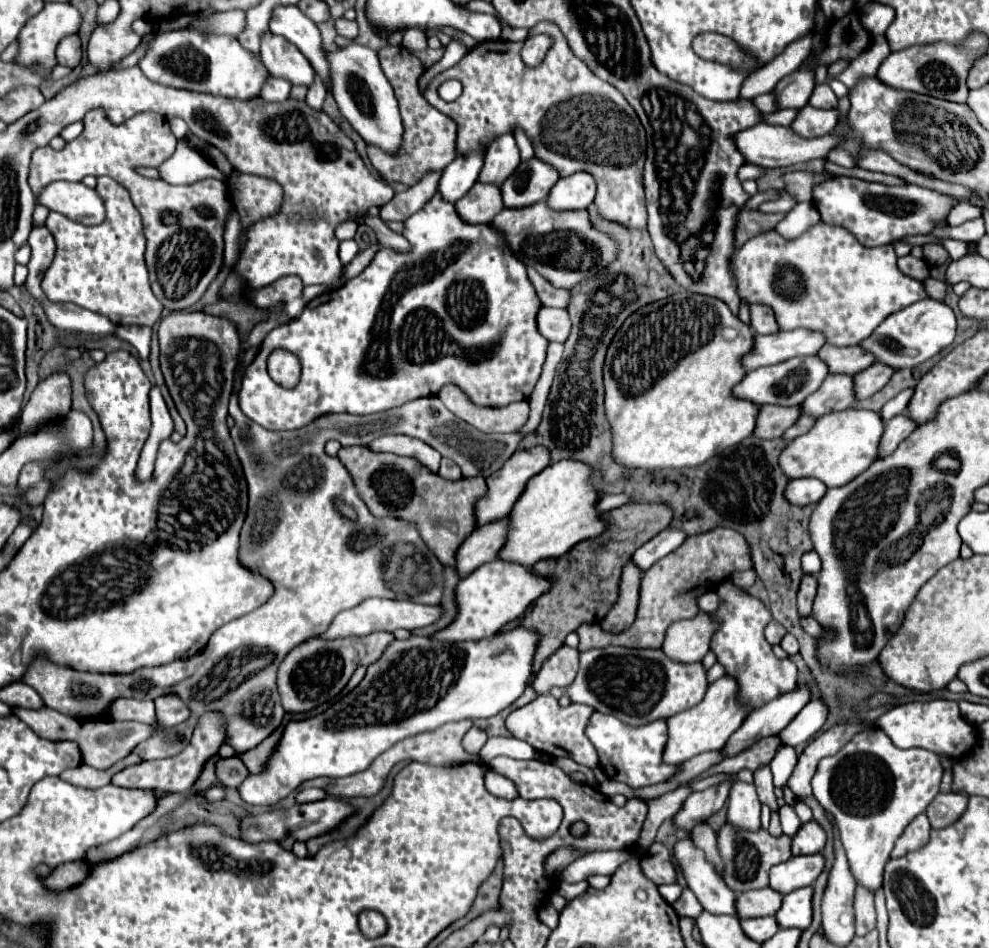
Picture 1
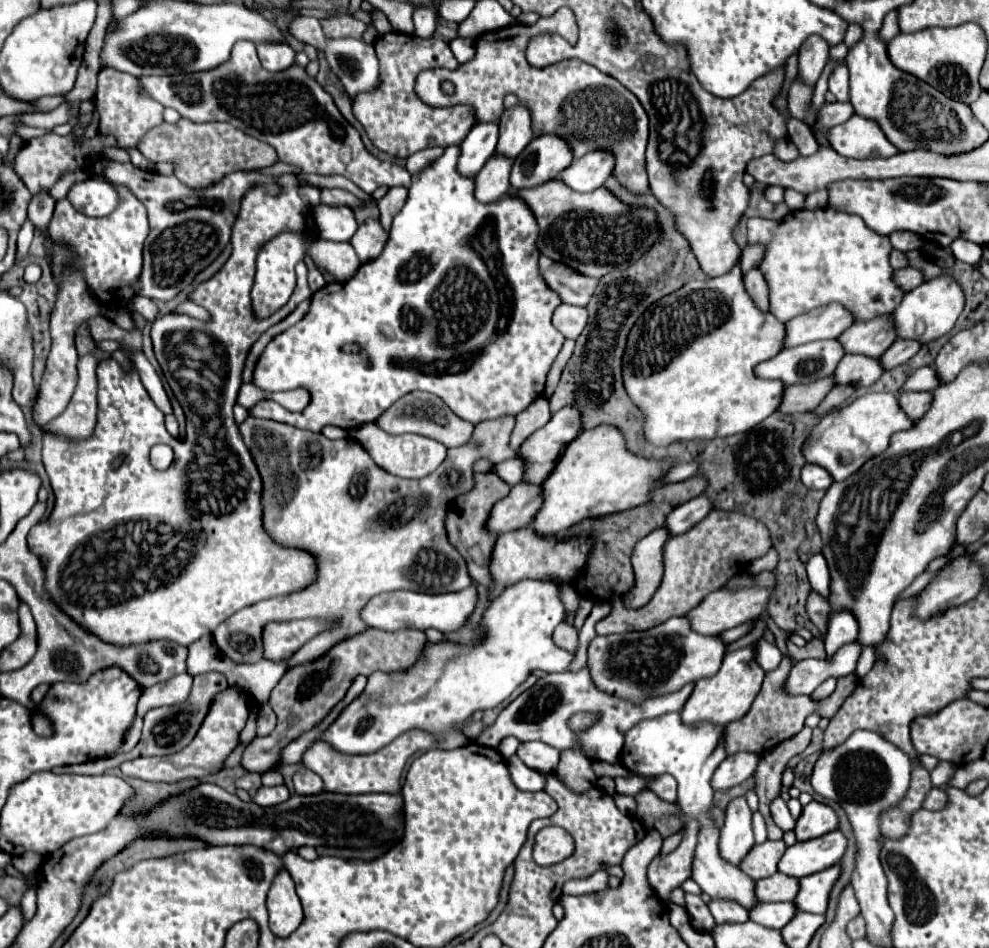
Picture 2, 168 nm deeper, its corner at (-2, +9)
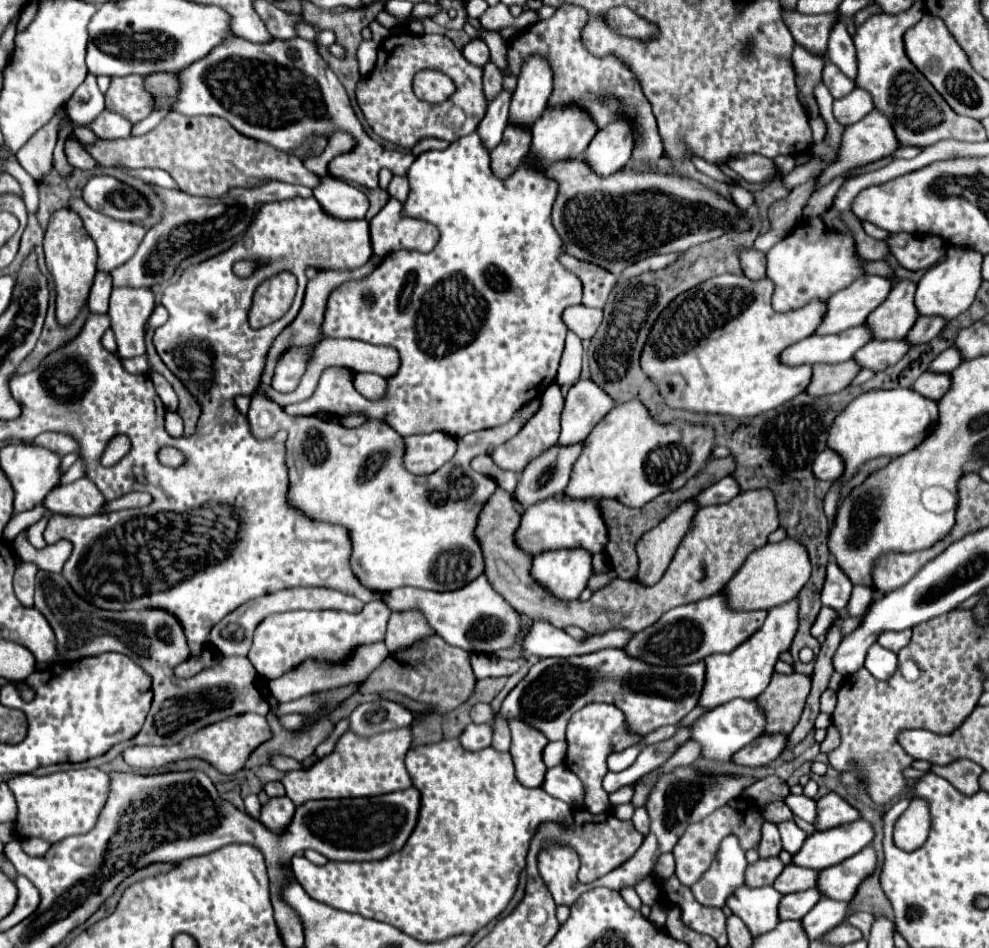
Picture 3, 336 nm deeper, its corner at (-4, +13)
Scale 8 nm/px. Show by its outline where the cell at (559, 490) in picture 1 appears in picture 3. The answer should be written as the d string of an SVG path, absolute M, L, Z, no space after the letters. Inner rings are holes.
M629 400L615 406L587 436L583 442L583 452L577 458L565 496L569 500L603 500L611 498L625 506L641 508L659 494L667 490L681 488L689 478L693 478L707 462L713 448L713 430L703 426L689 426L685 422L657 424L639 400Z

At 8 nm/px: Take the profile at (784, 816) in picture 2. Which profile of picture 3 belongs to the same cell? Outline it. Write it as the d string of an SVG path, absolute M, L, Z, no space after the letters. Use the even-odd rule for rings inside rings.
M785 820L779 824L779 832L781 832L781 840L783 840L783 848L793 856L799 848L801 848L801 842L805 842L807 834L791 820Z

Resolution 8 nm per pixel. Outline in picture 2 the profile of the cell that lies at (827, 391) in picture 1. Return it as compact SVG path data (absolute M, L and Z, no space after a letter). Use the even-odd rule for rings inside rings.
M845 354L835 370L837 384L855 384L855 386L871 386L885 372L879 358L863 356L863 354Z

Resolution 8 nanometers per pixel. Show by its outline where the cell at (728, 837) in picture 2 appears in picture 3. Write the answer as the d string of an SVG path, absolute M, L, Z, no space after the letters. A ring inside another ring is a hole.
M729 834L721 844L723 846L719 846L713 858L713 866L691 886L693 896L703 906L723 908L725 900L745 880L747 858L745 850L741 850L739 838Z

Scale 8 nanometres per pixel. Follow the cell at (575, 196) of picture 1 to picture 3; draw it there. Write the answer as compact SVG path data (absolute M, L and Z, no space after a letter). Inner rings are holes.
M613 122L599 130L585 150L585 164L601 178L623 170L631 158L633 132L627 122Z

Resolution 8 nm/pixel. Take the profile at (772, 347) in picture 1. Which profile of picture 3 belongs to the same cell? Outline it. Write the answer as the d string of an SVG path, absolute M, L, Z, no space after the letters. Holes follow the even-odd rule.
M863 276L855 280L851 286L829 298L825 316L815 334L839 334L861 326L869 312L873 312L887 298L891 286L893 282L881 276Z

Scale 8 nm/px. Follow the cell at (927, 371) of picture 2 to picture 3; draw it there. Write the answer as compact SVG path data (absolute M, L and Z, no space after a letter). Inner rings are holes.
M947 348L945 352L941 352L931 364L929 364L929 372L933 374L951 374L957 366L961 364L961 356L955 348Z

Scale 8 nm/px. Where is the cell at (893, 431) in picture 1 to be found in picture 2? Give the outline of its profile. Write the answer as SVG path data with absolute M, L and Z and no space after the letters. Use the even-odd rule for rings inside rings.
M901 392L899 394L899 404L901 408L907 412L909 418L919 420L925 416L925 412L929 410L933 402L933 394L931 392Z

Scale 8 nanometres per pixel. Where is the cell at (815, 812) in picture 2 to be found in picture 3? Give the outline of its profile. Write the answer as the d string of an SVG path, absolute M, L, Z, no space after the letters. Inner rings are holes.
M829 792L817 800L817 818L815 818L815 830L829 830L841 824L849 824L859 818L859 812L849 806L841 796L835 792Z

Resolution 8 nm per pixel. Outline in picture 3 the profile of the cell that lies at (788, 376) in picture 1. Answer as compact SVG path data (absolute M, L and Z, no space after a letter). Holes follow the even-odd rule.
M867 326L849 328L841 334L833 336L807 336L789 348L785 348L779 356L785 366L803 366L803 364L839 364L853 358L853 354L871 340L871 332Z

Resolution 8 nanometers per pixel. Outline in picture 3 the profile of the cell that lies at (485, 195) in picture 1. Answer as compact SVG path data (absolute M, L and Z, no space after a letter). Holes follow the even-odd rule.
M507 126L503 132L501 144L491 150L491 170L497 178L509 178L517 166L525 160L531 146L531 132L517 126Z

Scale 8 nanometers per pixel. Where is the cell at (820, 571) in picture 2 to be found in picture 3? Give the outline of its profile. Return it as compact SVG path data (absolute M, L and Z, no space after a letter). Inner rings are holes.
M831 558L829 564L827 564L827 576L825 576L825 584L823 584L823 590L821 590L823 606L833 608L835 612L843 612L849 604L851 588L853 586L851 586L849 578L841 572L841 568Z

